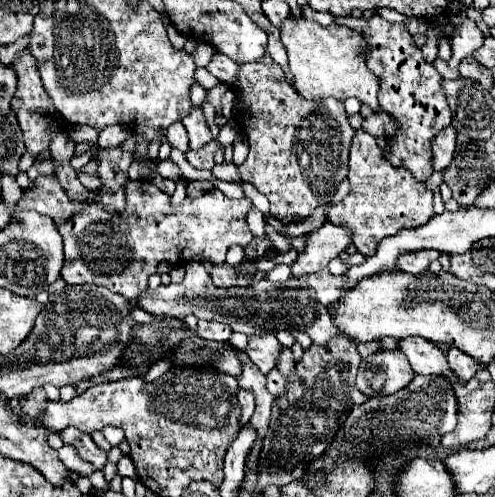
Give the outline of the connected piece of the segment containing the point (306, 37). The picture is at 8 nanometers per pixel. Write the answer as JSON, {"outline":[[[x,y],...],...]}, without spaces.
{"outline":[[[286,19],[280,31],[282,31],[282,43],[288,51],[288,61],[290,61],[290,71],[294,75],[296,91],[304,99],[320,101],[324,97],[334,97],[338,101],[346,101],[350,97],[356,97],[360,103],[370,105],[374,113],[380,109],[376,101],[376,95],[380,91],[380,81],[366,65],[370,45],[362,33],[354,33],[352,29],[346,29],[342,25],[320,27],[318,23],[308,19],[300,19],[298,23]]]}

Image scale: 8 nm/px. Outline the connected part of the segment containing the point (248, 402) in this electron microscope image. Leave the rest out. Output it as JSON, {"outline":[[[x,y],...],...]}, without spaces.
{"outline":[[[238,389],[238,403],[242,407],[242,417],[240,423],[246,425],[254,413],[254,393],[248,389]]]}

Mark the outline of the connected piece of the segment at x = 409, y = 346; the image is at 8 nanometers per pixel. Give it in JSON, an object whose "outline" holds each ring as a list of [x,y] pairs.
{"outline":[[[406,337],[398,343],[398,349],[408,357],[414,373],[418,375],[442,375],[454,381],[454,373],[438,345],[424,341],[422,337]]]}

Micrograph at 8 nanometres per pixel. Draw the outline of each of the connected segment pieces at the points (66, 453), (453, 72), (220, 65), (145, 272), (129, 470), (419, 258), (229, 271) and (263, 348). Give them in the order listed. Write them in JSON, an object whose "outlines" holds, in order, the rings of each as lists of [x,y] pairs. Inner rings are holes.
{"outlines":[[[[62,445],[58,449],[58,455],[60,455],[60,461],[70,469],[70,471],[76,471],[84,477],[88,477],[90,473],[94,473],[94,465],[90,465],[88,461],[84,461],[78,451],[74,449],[74,445]]],[[[450,57],[448,61],[436,59],[436,61],[434,61],[434,67],[440,69],[440,73],[442,73],[444,79],[460,79],[460,71],[458,71],[460,61],[462,61],[462,59],[456,59],[456,57]]],[[[214,55],[210,65],[208,65],[208,71],[218,77],[220,81],[236,81],[236,75],[238,75],[238,65],[234,61],[230,61],[230,57],[226,55]]],[[[128,181],[126,185],[126,209],[122,213],[108,213],[98,203],[90,203],[82,209],[82,213],[58,225],[64,237],[64,267],[62,279],[70,285],[96,283],[104,285],[114,293],[124,295],[130,303],[138,301],[140,293],[148,289],[148,277],[156,273],[156,267],[162,263],[168,265],[186,265],[192,259],[208,261],[210,265],[222,265],[226,251],[230,245],[246,247],[254,235],[248,229],[246,213],[252,209],[252,201],[248,197],[230,199],[218,189],[210,189],[198,197],[188,195],[180,205],[172,205],[172,195],[160,191],[152,181]]],[[[126,455],[118,461],[118,473],[120,473],[122,477],[132,477],[132,479],[138,479],[136,469],[134,469],[134,463],[132,463],[132,459],[130,459],[130,457],[126,457]]],[[[418,251],[418,253],[406,253],[398,259],[398,269],[400,271],[406,271],[406,273],[422,273],[428,269],[430,261],[436,261],[440,259],[440,255],[444,253],[438,253],[438,251]]],[[[214,267],[212,269],[212,281],[218,287],[232,287],[236,285],[236,271],[232,267]]],[[[268,333],[268,335],[262,335],[262,337],[250,337],[246,353],[248,353],[250,361],[264,375],[268,375],[276,367],[278,359],[280,359],[282,345],[280,345],[280,341],[272,333]],[[264,339],[266,339],[266,343],[264,343]]]]}

